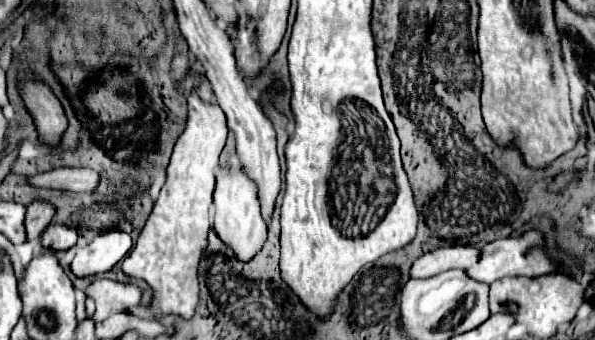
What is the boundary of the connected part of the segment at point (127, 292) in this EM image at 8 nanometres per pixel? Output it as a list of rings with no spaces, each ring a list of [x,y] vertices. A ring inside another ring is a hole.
[[[98,280],[88,290],[86,296],[92,296],[96,302],[94,320],[102,322],[104,318],[126,312],[128,306],[140,304],[142,288],[138,284],[120,284],[112,280]]]

